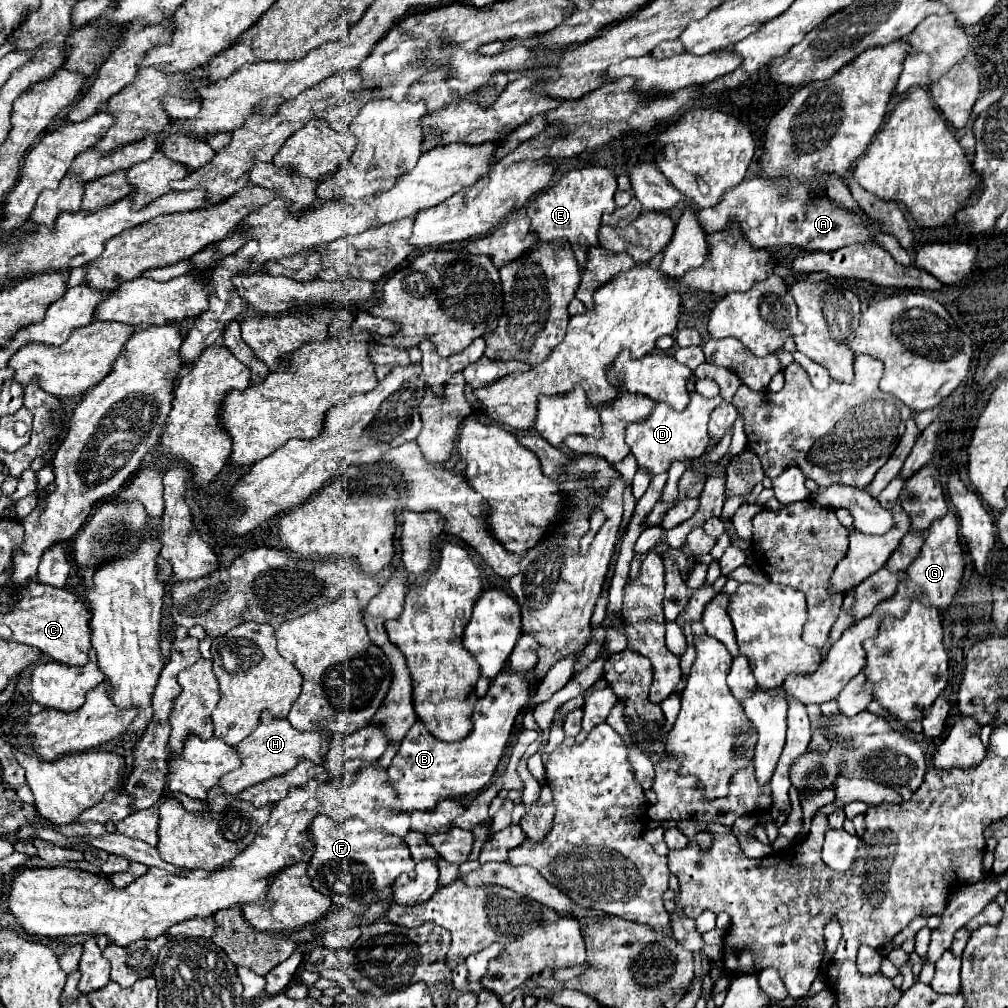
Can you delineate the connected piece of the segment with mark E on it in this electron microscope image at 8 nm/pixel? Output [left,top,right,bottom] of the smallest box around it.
[528,164,616,268]

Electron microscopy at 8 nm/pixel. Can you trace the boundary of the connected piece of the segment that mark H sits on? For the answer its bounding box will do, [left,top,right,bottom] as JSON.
[218,712,344,794]

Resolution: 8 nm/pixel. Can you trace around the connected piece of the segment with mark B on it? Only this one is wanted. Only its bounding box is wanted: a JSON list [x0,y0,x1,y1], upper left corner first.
[388,668,532,812]

